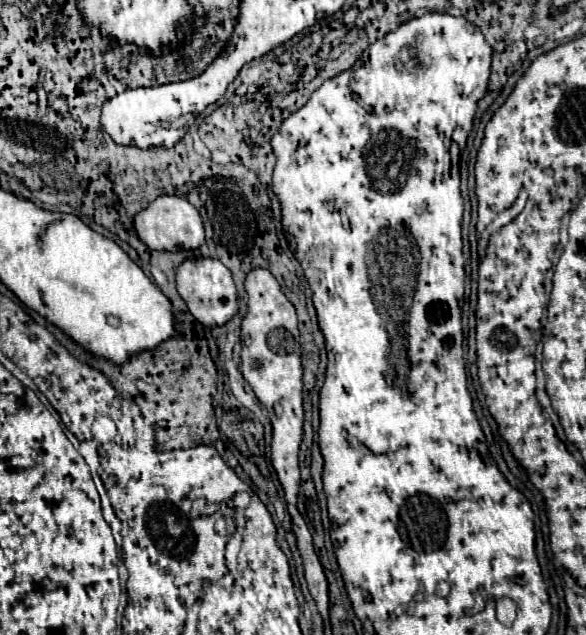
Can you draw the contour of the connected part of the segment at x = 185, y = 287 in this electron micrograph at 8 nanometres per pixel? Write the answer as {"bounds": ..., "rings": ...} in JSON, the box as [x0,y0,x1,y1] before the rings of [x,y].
{"bounds":[177,258,239,326],"rings":[[[195,258],[181,262],[177,268],[177,292],[185,300],[189,312],[203,326],[221,326],[231,320],[239,308],[231,272],[215,258]]]}

